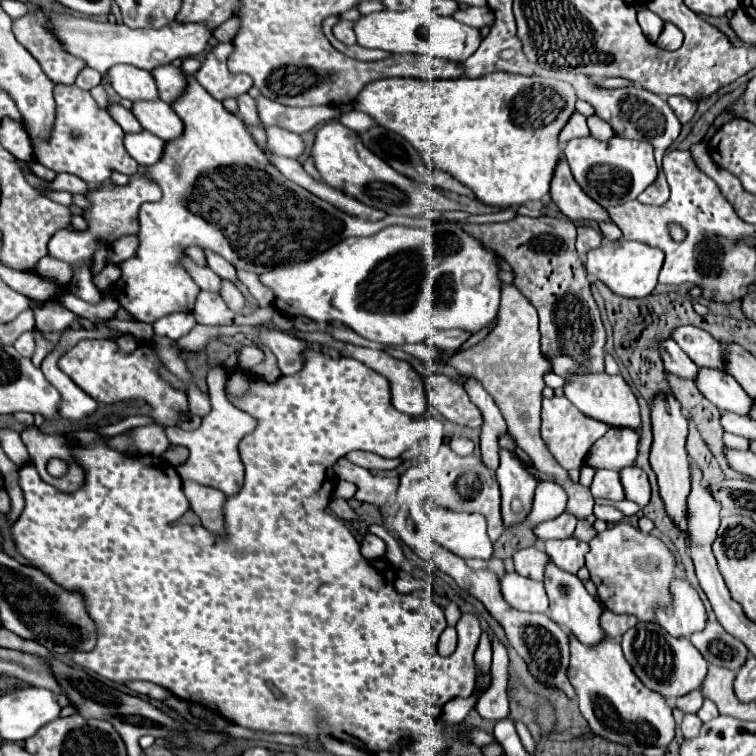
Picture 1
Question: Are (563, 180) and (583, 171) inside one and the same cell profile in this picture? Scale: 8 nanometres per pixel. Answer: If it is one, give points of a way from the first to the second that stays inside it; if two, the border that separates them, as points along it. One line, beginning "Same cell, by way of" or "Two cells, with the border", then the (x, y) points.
Two cells, with the border (564, 158), (567, 160), (579, 187), (592, 200), (595, 200), (595, 203), (607, 209)

